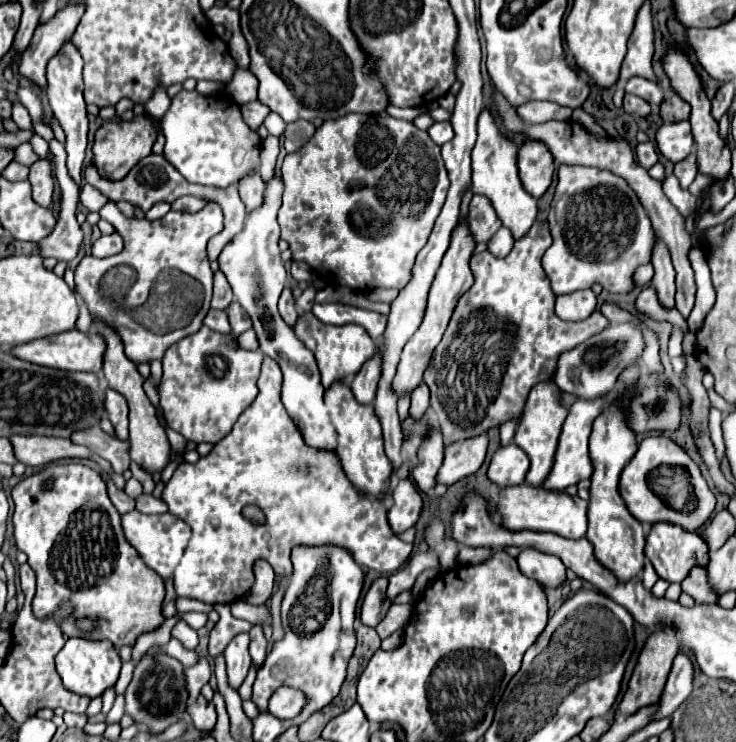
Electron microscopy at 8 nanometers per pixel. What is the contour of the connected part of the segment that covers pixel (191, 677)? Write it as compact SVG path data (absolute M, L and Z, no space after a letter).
M200 659L194 667L186 669L186 687L190 693L190 699L196 699L200 695L200 689L208 683L212 671L206 659Z

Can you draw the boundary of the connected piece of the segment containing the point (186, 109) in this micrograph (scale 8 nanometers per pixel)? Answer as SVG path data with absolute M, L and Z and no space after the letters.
M182 89L172 97L172 105L160 119L160 127L166 139L164 157L188 183L226 189L230 185L238 185L240 179L260 167L262 139L244 123L236 101Z

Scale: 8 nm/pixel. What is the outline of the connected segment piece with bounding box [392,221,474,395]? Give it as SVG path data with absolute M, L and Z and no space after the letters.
M466 221L462 225L458 225L452 233L452 241L450 241L450 247L442 259L442 265L436 273L436 279L430 287L430 293L428 293L428 303L426 303L426 309L424 309L424 317L422 317L422 323L418 327L418 331L412 335L412 339L408 339L408 343L404 345L404 351L402 351L402 357L400 357L400 363L398 363L398 371L396 371L396 377L394 377L394 391L398 395L402 393L412 393L414 387L418 387L422 383L422 375L428 367L428 361L432 357L432 351L434 347L440 343L444 331L446 331L446 325L450 321L450 315L456 307L456 301L460 299L462 293L466 293L472 283L474 283L474 277L472 277L472 271L470 271L470 255L474 251L474 241L470 237L470 231L468 231L468 225Z

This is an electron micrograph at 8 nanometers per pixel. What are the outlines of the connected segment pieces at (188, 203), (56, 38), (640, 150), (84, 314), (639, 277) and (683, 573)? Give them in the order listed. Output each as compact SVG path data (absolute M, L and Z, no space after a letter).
M188 195L188 197L176 199L176 201L172 203L172 209L174 209L174 211L190 211L190 213L196 213L196 211L200 211L204 205L206 205L204 199Z
M70 3L66 9L58 11L54 19L38 25L30 47L20 57L18 73L30 79L34 85L46 87L46 63L52 59L52 55L56 55L56 51L60 51L60 45L70 41L82 13L82 3Z
M650 141L636 145L636 161L644 169L650 169L658 161L658 153L656 153L656 149L654 149L654 145Z
M78 298L79 305L79 316L76 322L76 328L83 332L88 332L92 325L92 317L89 313L88 308L82 301L82 299Z
M651 263L638 267L634 273L634 283L637 286L643 286L652 280L654 269Z
M654 523L646 539L646 557L652 561L656 573L668 583L682 583L692 567L708 565L708 545L698 533L688 533L672 523Z

